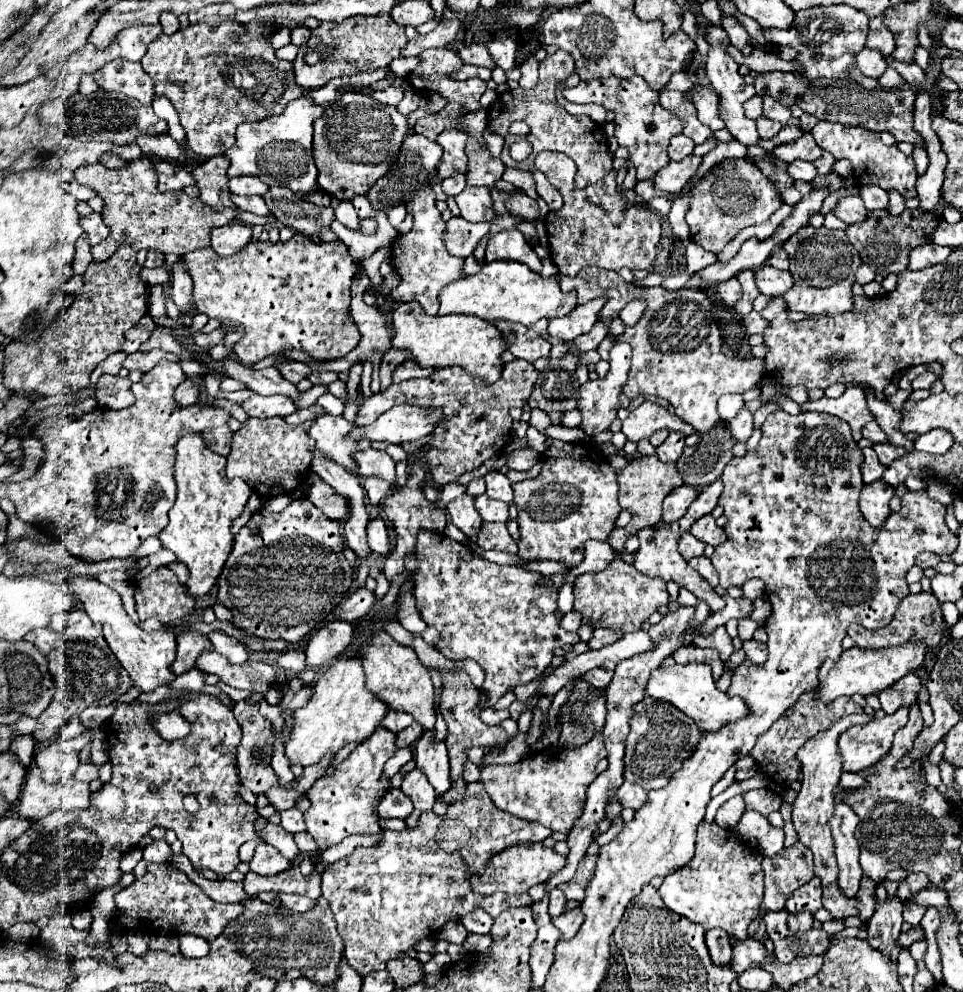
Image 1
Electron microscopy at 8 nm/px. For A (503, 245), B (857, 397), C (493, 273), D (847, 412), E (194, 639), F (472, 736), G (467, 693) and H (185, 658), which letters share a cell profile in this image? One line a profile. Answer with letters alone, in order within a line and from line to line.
A
B D
C
E H
F G

